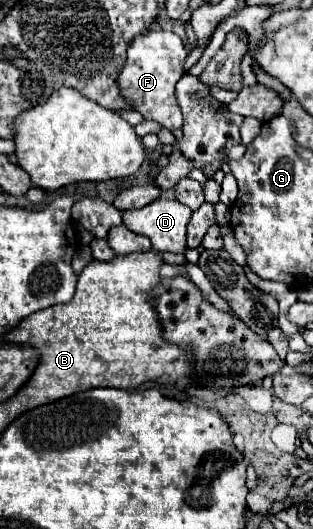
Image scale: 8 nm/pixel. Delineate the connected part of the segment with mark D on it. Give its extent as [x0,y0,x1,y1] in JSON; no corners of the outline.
[124,198,192,252]

